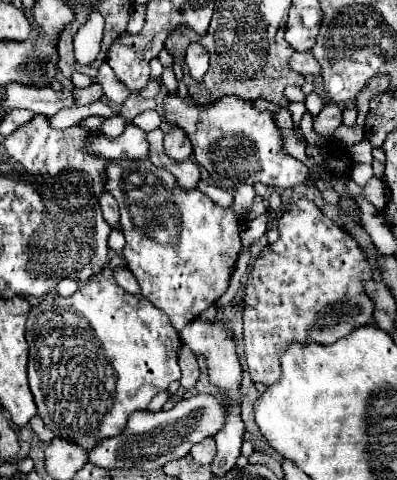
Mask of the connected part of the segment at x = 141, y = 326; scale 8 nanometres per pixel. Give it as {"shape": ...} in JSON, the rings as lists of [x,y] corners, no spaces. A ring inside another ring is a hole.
{"shape":[[[88,281],[86,285],[82,285],[74,295],[62,299],[58,295],[46,295],[42,299],[38,299],[38,303],[30,309],[28,315],[28,325],[26,325],[26,339],[30,345],[30,361],[28,361],[28,379],[30,379],[30,391],[34,395],[36,407],[38,407],[38,415],[42,417],[44,425],[60,439],[64,441],[72,441],[78,447],[82,447],[84,451],[94,449],[94,445],[98,445],[104,439],[116,437],[124,431],[128,417],[134,411],[146,411],[150,401],[154,399],[154,395],[158,395],[160,391],[166,391],[168,385],[172,381],[180,379],[180,367],[178,367],[178,351],[182,347],[180,335],[178,331],[170,325],[170,319],[166,317],[166,313],[162,313],[160,309],[156,309],[154,305],[150,305],[150,301],[146,301],[142,295],[134,297],[130,293],[126,293],[120,285],[116,285],[114,281]]]}

